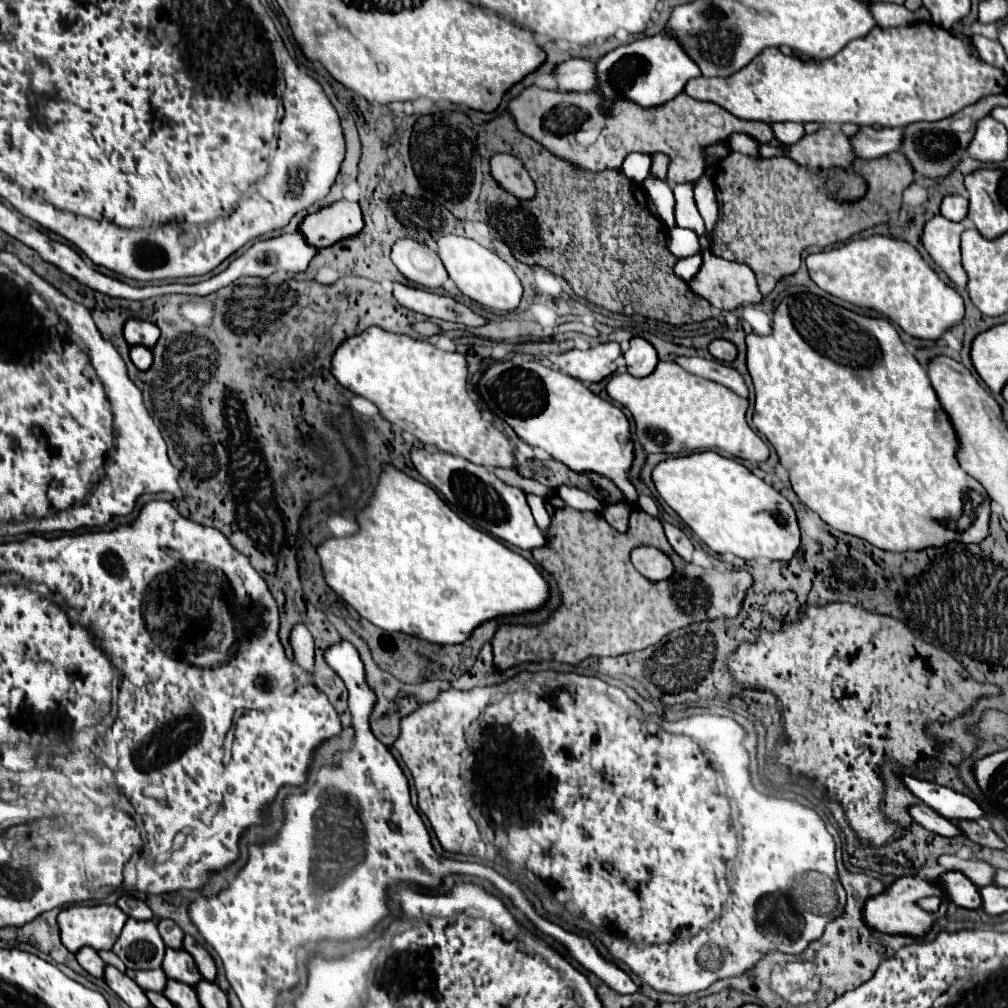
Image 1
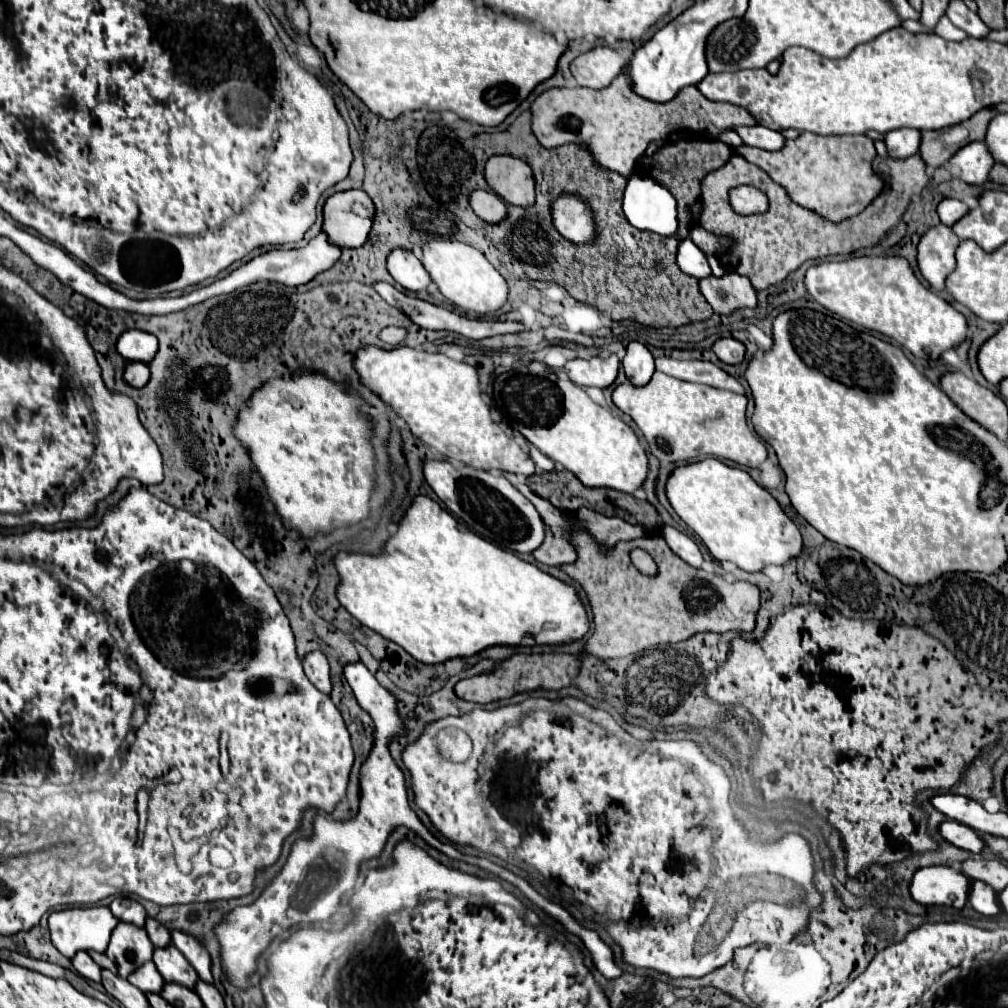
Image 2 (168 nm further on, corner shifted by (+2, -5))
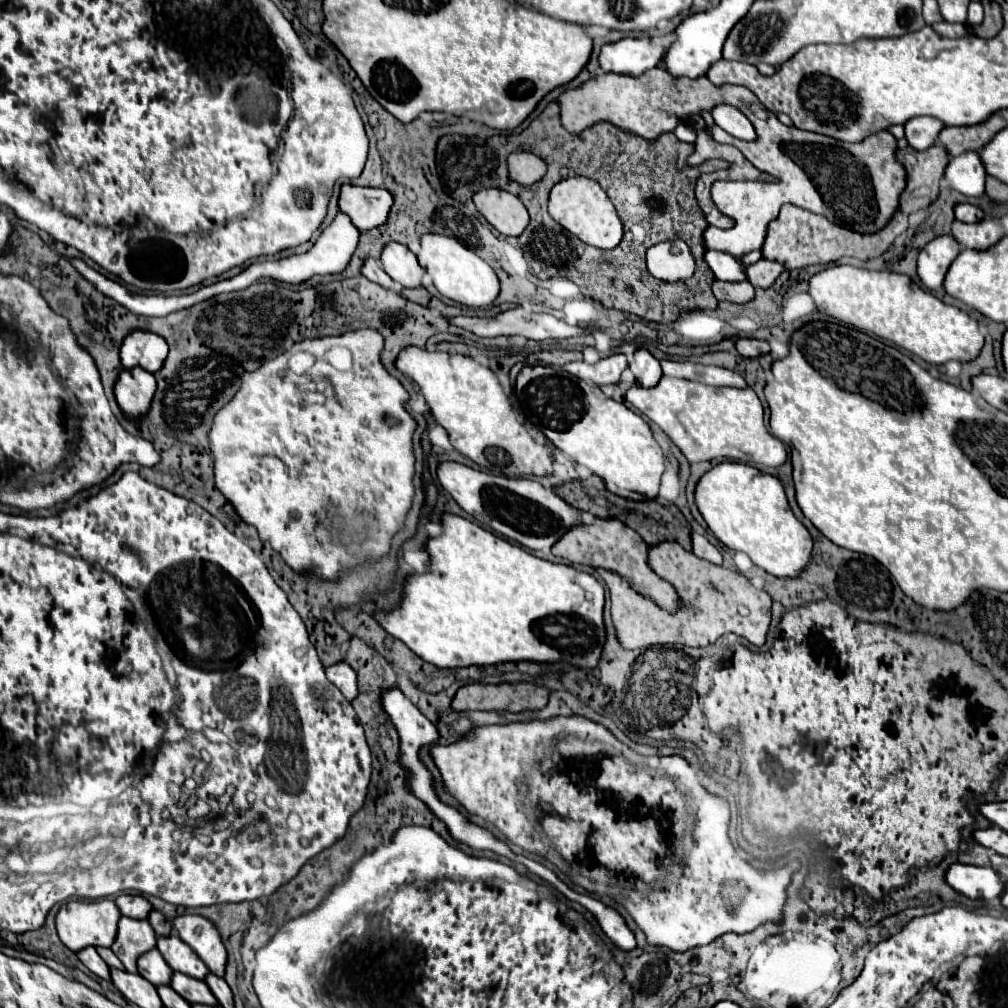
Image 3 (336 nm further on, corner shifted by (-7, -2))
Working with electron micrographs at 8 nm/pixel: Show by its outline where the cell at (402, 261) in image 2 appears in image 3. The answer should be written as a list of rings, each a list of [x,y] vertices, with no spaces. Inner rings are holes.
[[[388,243],[382,249],[380,263],[384,271],[392,277],[394,283],[402,287],[420,287],[420,279],[424,275],[424,269],[420,267],[416,255],[400,243]]]

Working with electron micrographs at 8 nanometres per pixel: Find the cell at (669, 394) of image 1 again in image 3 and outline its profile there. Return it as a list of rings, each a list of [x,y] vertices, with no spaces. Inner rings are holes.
[[[662,377],[652,389],[630,387],[626,401],[658,423],[690,463],[728,457],[744,463],[780,467],[786,461],[784,443],[766,431],[762,403],[750,387],[710,387],[696,381]]]

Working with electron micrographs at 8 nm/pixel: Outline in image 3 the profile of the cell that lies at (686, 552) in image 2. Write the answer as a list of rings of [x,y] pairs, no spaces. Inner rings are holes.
[[[692,535],[692,551],[694,555],[712,561],[712,563],[722,563],[722,555],[720,551],[704,537],[704,535]]]

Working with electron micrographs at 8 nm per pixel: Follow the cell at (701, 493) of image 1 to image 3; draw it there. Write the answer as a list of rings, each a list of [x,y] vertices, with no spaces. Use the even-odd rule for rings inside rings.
[[[720,463],[696,487],[696,505],[712,533],[730,549],[744,551],[774,577],[798,577],[812,555],[812,535],[794,517],[782,483],[746,463]]]

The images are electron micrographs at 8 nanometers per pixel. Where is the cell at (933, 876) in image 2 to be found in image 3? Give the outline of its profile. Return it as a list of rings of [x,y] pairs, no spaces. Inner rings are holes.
[[[954,863],[946,873],[946,881],[970,899],[996,899],[1004,891],[1004,881],[992,867]]]

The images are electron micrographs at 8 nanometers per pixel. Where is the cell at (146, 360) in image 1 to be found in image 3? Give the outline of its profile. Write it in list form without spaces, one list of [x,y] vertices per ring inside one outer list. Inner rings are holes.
[[[124,369],[114,385],[114,397],[126,419],[138,421],[150,409],[156,391],[156,379],[142,369]]]

